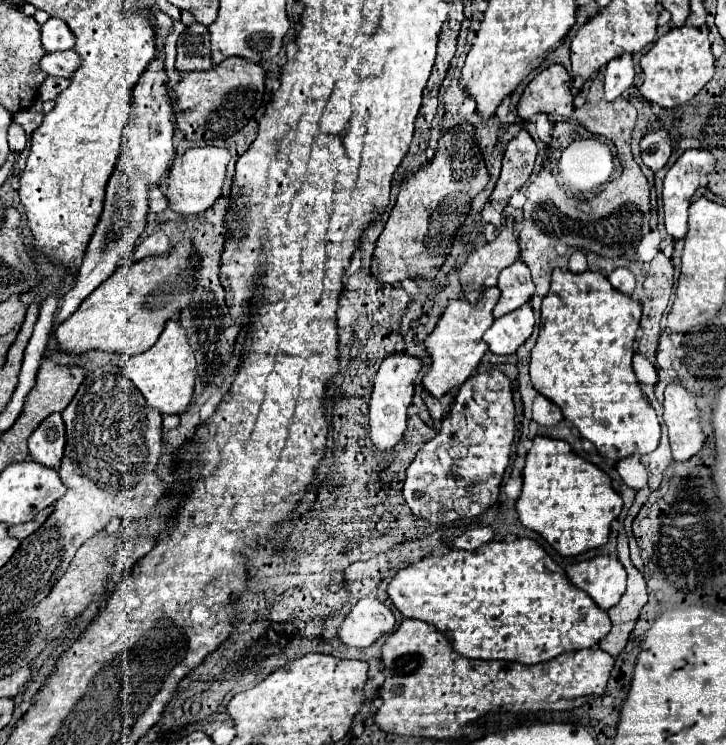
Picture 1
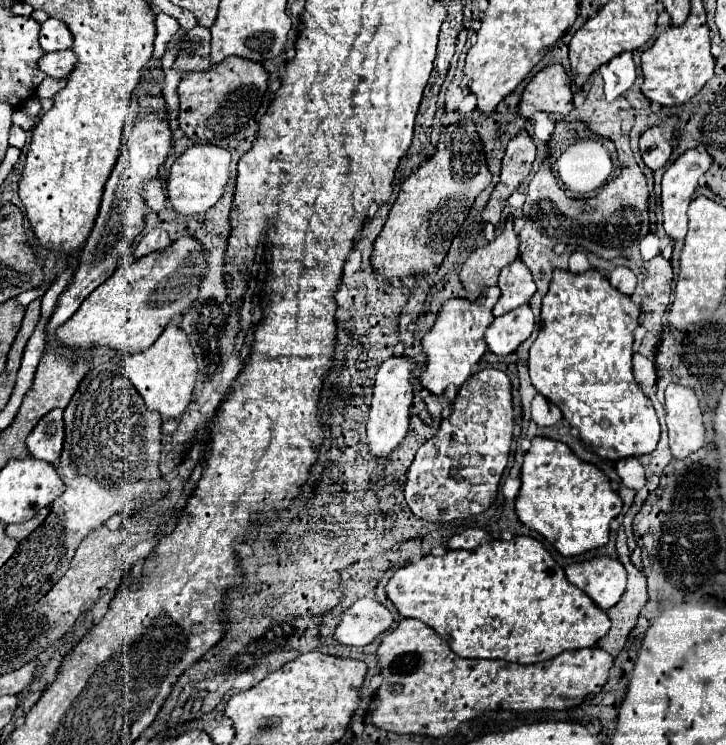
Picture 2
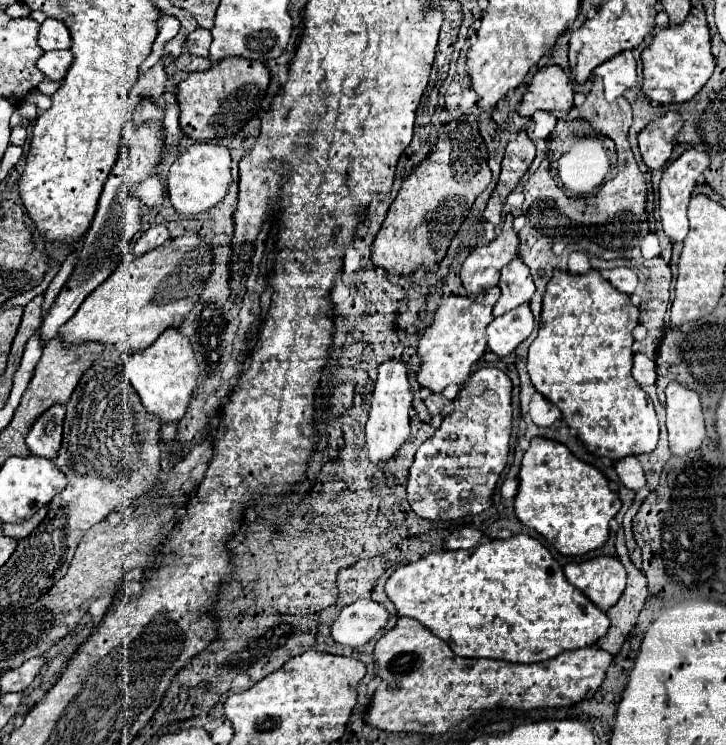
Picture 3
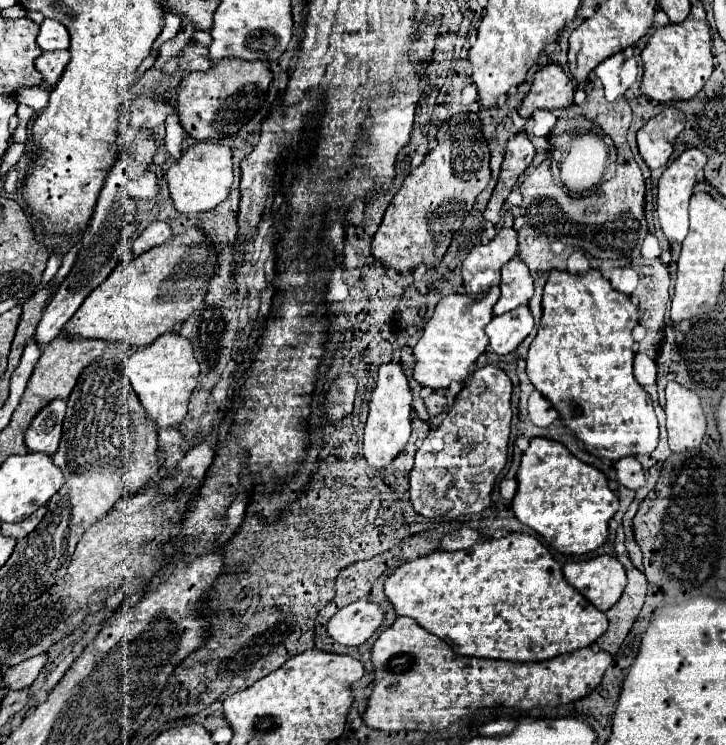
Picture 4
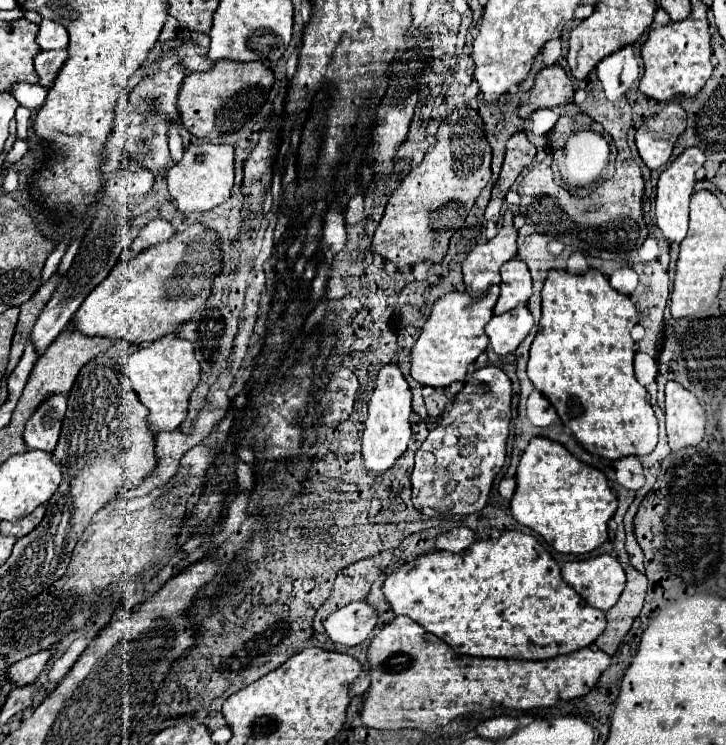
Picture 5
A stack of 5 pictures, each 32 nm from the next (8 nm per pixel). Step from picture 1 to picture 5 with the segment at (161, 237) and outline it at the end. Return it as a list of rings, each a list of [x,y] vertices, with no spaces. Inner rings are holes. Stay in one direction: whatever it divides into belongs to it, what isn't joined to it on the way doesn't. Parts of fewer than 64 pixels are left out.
[[[156,218],[152,222],[148,222],[140,234],[134,238],[132,242],[132,252],[134,254],[140,254],[142,250],[150,248],[150,246],[156,246],[160,242],[166,242],[174,236],[174,228],[168,220],[162,220],[162,218]]]

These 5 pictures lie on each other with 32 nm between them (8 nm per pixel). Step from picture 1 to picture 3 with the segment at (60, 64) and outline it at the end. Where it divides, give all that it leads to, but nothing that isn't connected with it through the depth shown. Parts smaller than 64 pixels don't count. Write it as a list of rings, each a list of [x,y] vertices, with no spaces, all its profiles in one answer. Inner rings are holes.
[[[70,50],[44,52],[44,56],[38,60],[38,70],[42,70],[50,80],[62,80],[72,62],[74,62],[74,56]]]

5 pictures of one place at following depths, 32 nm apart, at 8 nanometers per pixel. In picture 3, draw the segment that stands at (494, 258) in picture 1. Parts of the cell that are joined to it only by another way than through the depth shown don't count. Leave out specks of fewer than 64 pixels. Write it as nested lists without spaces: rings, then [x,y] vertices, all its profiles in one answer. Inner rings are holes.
[[[510,218],[506,220],[502,232],[482,248],[474,248],[464,260],[460,270],[460,280],[468,296],[476,298],[484,290],[498,284],[500,270],[518,256],[518,236],[512,230]]]

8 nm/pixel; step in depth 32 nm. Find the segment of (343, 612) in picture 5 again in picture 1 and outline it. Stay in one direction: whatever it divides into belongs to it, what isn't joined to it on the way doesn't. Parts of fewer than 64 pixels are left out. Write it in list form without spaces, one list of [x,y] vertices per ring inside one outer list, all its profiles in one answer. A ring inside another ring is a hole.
[[[376,598],[360,600],[352,612],[344,618],[338,638],[348,646],[366,648],[374,644],[380,636],[392,632],[394,628],[394,614],[392,610]]]

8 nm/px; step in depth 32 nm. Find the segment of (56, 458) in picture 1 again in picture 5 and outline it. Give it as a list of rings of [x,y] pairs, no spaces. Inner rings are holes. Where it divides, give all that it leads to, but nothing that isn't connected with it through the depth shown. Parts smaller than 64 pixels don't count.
[[[50,396],[28,420],[24,442],[30,450],[54,452],[66,412],[66,396]]]

